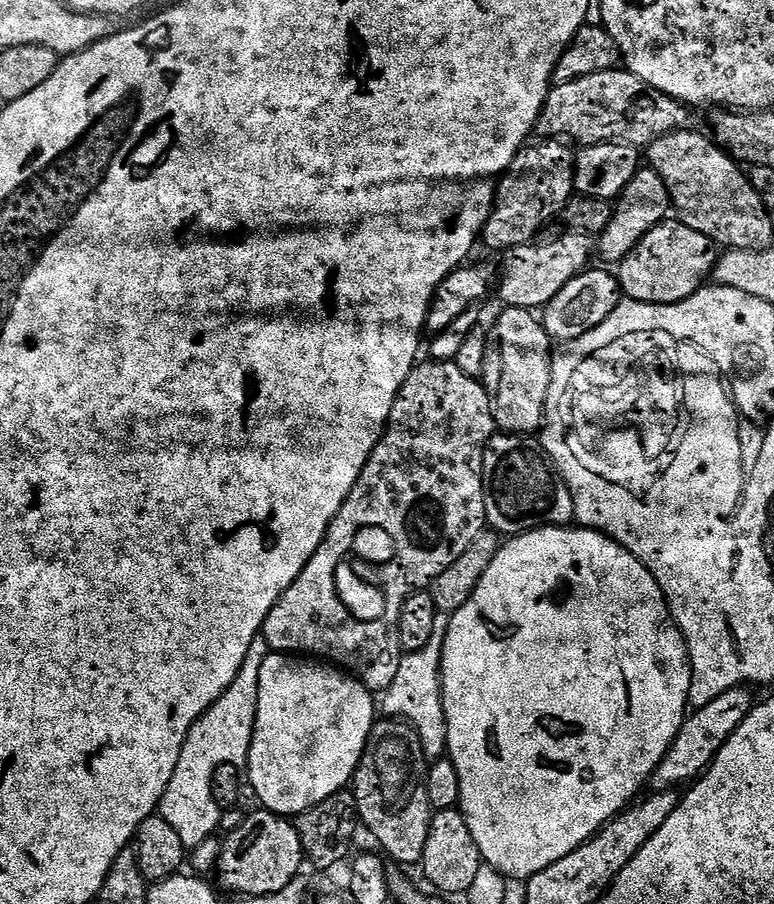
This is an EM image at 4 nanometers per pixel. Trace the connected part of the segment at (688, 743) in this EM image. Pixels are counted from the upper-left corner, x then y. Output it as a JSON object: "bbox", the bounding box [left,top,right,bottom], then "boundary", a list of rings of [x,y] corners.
{"bbox":[650,686,754,792],"boundary":[[[748,686],[732,688],[726,694],[714,698],[714,702],[706,702],[706,706],[697,708],[685,716],[684,725],[674,738],[672,749],[664,755],[662,762],[656,767],[656,773],[650,781],[651,787],[656,792],[676,790],[679,789],[679,784],[688,786],[703,776],[712,764],[713,758],[722,750],[722,746],[726,746],[734,730],[738,730],[740,723],[752,713],[754,707],[752,692],[753,689]]]}

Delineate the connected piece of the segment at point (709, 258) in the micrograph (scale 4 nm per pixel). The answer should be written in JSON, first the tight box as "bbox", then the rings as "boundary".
{"bbox":[618,219,718,304],"boundary":[[[665,219],[663,224],[654,226],[638,246],[625,260],[618,265],[618,279],[621,293],[627,299],[637,300],[643,304],[677,304],[686,298],[690,298],[698,289],[705,287],[713,275],[718,259],[717,245],[713,244],[706,234],[698,234],[698,230],[690,230],[690,226],[681,224],[675,219]]]}

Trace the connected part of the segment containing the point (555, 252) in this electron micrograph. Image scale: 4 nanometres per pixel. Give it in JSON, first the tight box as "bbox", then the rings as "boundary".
{"bbox":[498,230,598,310],"boundary":[[[568,230],[565,233],[565,236],[548,240],[545,244],[523,244],[503,253],[504,269],[500,272],[500,280],[498,276],[501,305],[542,310],[558,294],[558,290],[566,286],[566,282],[573,280],[593,263],[598,252],[597,237],[590,232]]]}

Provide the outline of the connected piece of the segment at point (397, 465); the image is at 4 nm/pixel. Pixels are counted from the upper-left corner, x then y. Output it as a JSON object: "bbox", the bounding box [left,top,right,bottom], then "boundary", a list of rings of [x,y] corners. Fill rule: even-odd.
{"bbox":[262,358,498,694],"boundary":[[[431,358],[425,360],[425,364],[424,361],[417,363],[416,367],[412,369],[412,373],[400,388],[400,393],[396,395],[384,436],[378,442],[378,446],[374,446],[358,482],[354,482],[354,490],[350,490],[346,502],[338,510],[336,517],[332,519],[332,524],[329,526],[327,534],[324,535],[324,541],[318,546],[314,558],[310,558],[310,562],[306,562],[302,574],[298,574],[298,578],[284,591],[282,598],[278,598],[274,610],[270,610],[262,629],[262,639],[268,643],[271,651],[311,654],[313,657],[323,658],[325,661],[347,670],[356,677],[359,683],[364,685],[367,691],[373,694],[387,692],[390,682],[394,682],[394,677],[398,675],[402,653],[398,638],[398,622],[394,618],[394,614],[399,613],[406,598],[410,598],[417,590],[427,589],[432,581],[438,578],[438,574],[442,574],[442,570],[450,570],[450,566],[454,566],[454,562],[458,562],[458,558],[462,558],[462,553],[470,547],[470,542],[474,542],[474,538],[478,538],[478,534],[485,531],[486,528],[484,449],[488,447],[492,437],[498,432],[493,397],[484,389],[484,385],[477,377],[462,374],[462,370],[458,370],[458,366],[453,361]],[[359,576],[364,584],[355,584],[352,581],[358,579]],[[351,596],[356,596],[356,609],[353,612],[351,606],[348,605],[348,599]]]}

